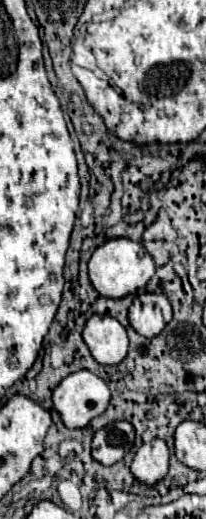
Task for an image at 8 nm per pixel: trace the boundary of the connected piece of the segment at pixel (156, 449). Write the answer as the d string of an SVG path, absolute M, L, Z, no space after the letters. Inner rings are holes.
M156 437L150 443L144 443L134 455L130 467L132 475L146 485L154 485L168 473L168 455L166 441Z

